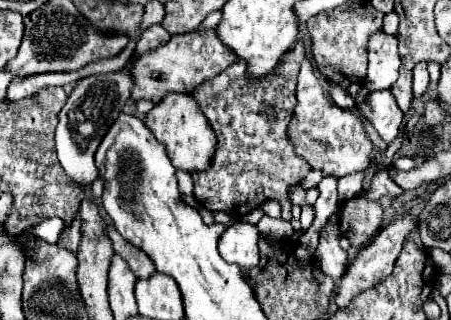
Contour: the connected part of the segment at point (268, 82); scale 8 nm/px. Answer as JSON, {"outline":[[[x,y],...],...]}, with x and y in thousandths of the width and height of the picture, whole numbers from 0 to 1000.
{"outline":[[[659,134],[654,153],[632,166],[627,191],[619,197],[614,228],[596,222],[583,241],[552,241],[543,191],[521,191],[512,209],[503,209],[481,241],[472,241],[428,278],[428,303],[437,309],[446,347],[455,353],[455,366],[463,372],[463,384],[481,422],[481,472],[472,484],[463,528],[424,541],[428,572],[432,572],[432,622],[441,628],[446,647],[455,647],[472,666],[494,659],[503,672],[534,678],[534,672],[548,672],[561,653],[579,647],[588,628],[614,622],[627,647],[627,684],[645,691],[641,591],[663,578],[676,559],[676,547],[690,534],[690,516],[672,491],[654,484],[654,459],[636,428],[650,334],[659,322],[659,309],[654,309],[659,228],[663,228],[672,184],[676,184],[672,141]]]}

